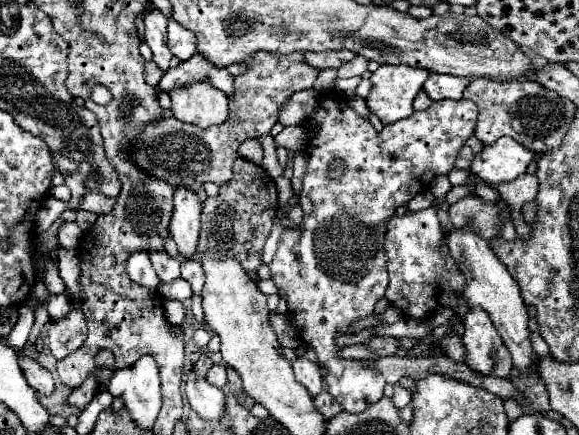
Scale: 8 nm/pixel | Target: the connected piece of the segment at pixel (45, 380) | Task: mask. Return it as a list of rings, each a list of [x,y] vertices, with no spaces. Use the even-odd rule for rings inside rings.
[[[21,357],[21,365],[25,365],[25,377],[29,377],[29,385],[33,385],[39,395],[53,393],[53,375],[47,369],[29,357]]]

